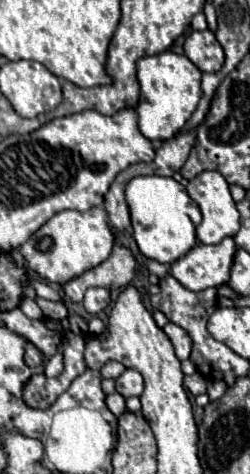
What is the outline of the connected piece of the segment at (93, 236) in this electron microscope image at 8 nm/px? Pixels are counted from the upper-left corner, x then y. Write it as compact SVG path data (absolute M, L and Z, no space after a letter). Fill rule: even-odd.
M92 207L88 211L60 211L50 221L46 221L30 239L18 247L20 254L26 259L28 269L38 277L62 285L84 271L100 265L114 247L114 235L108 225L108 215L102 207ZM48 237L52 243L46 251L40 249L40 241Z

